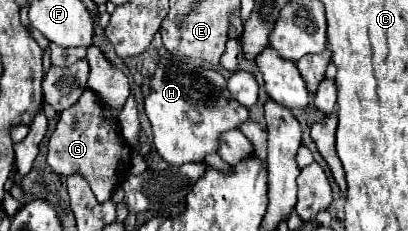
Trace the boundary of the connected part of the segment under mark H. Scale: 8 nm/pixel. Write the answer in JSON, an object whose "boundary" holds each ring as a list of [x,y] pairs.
{"boundary":[[[164,55],[158,61],[156,71],[150,77],[150,91],[144,95],[144,113],[150,119],[152,133],[154,133],[154,147],[158,155],[170,165],[182,163],[202,163],[204,155],[216,153],[218,139],[224,131],[238,129],[240,123],[248,119],[248,109],[242,107],[238,101],[230,99],[226,91],[226,77],[210,67],[194,65],[192,59],[184,59],[178,55]]]}

